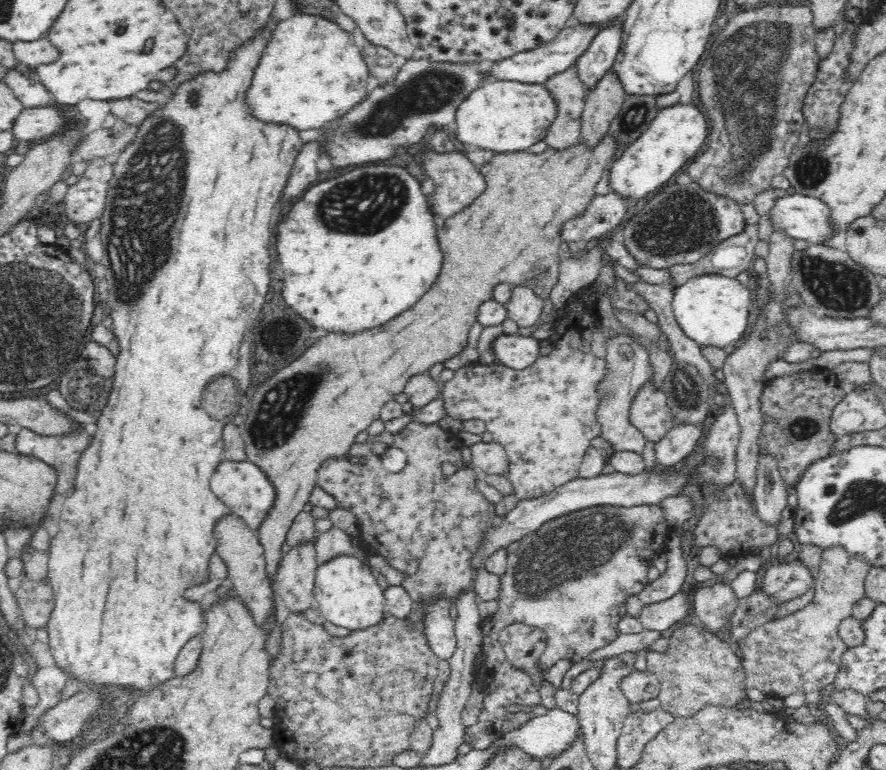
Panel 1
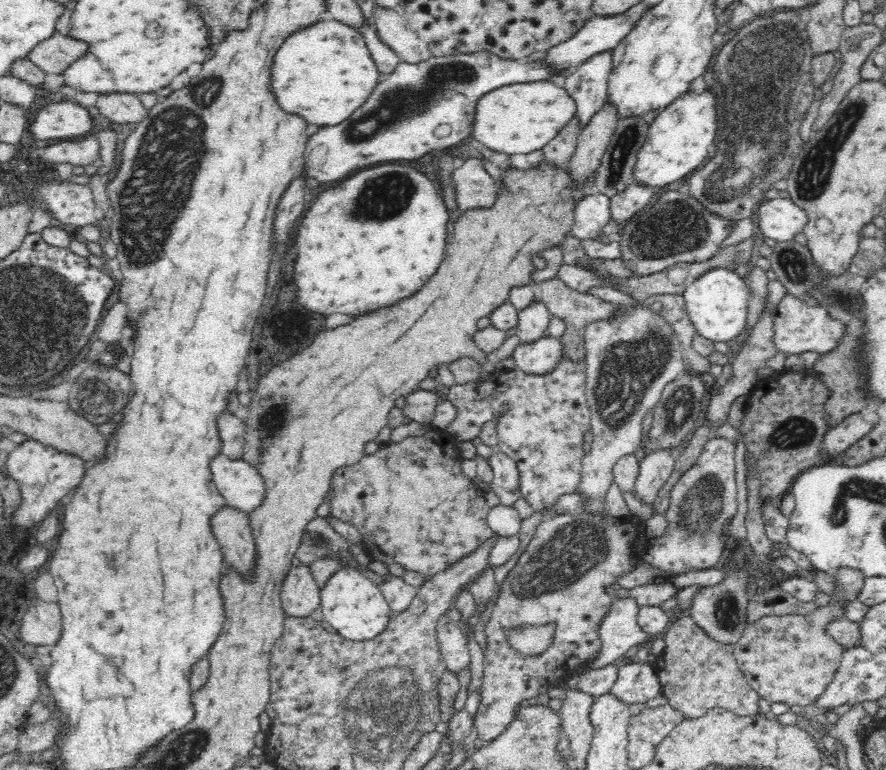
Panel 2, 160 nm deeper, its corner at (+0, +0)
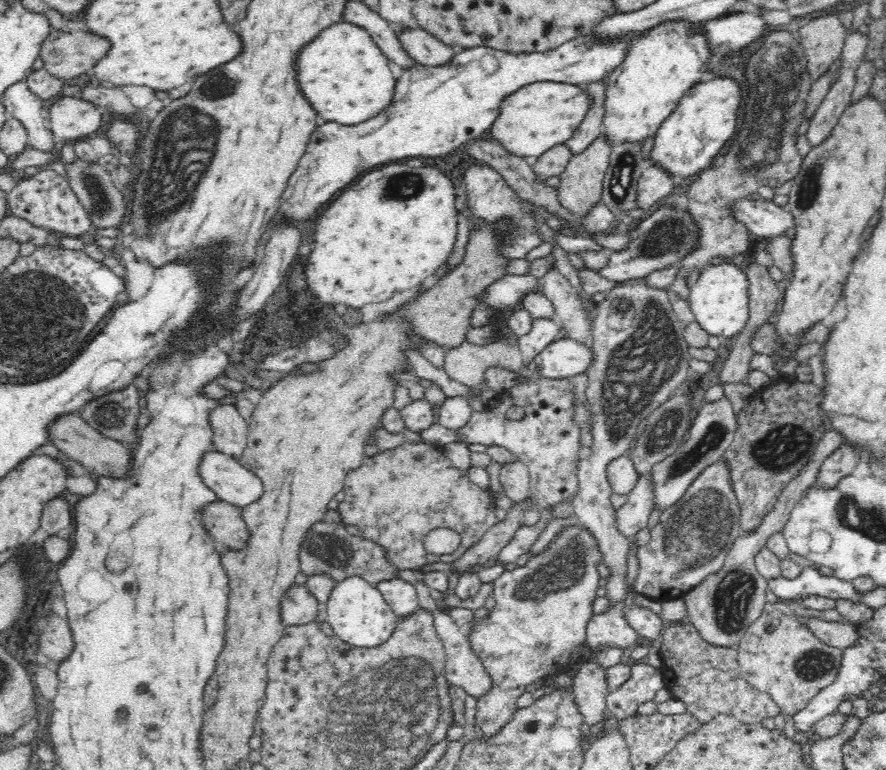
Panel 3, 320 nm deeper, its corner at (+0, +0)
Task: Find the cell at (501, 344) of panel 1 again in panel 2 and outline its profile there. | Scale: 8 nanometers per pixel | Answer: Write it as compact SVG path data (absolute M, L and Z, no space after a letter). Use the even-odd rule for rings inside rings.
M540 337L529 343L518 344L512 352L514 368L525 373L547 373L562 358L562 344L555 337Z

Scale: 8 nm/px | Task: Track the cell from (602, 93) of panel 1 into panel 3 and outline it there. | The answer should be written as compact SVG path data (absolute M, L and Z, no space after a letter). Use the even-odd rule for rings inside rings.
M605 132L598 135L585 149L574 153L565 166L565 171L559 174L560 185L557 194L562 206L572 211L576 217L583 215L587 208L601 198L601 186L609 165L612 143Z

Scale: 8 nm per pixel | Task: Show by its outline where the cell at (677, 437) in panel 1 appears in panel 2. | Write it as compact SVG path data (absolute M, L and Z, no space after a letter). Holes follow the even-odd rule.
M658 447L652 449L640 460L640 474L634 483L636 498L644 504L652 504L660 488L664 486L676 467L676 448Z

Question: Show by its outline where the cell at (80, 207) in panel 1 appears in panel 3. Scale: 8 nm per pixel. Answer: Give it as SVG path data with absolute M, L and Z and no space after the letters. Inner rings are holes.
M47 167L34 176L22 179L6 197L8 214L29 220L34 226L73 237L94 231L90 215L72 190L69 180Z

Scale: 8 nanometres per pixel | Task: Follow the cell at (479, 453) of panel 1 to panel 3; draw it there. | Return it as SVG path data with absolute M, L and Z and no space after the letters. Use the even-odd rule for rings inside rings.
M518 460L504 463L500 468L500 486L513 503L529 498L529 472L527 466Z

